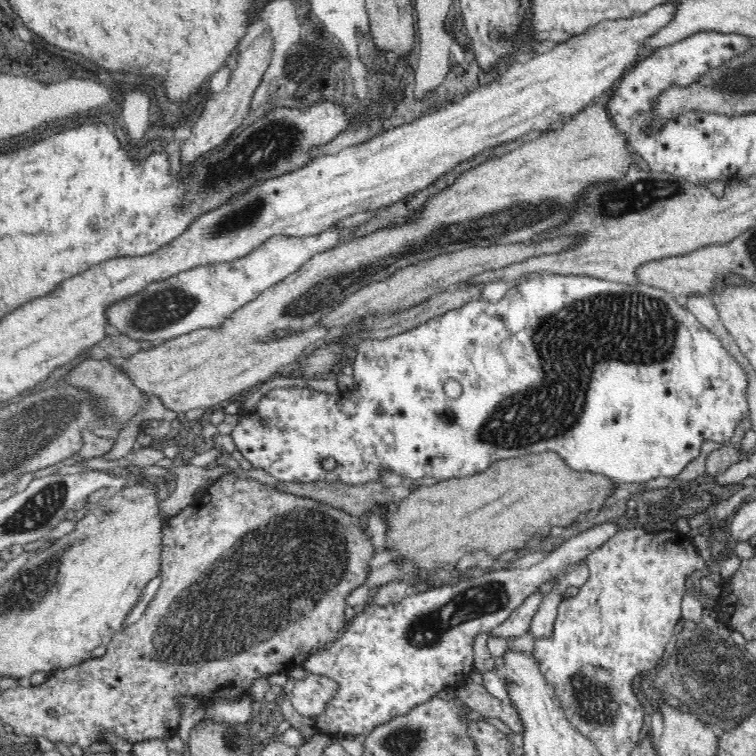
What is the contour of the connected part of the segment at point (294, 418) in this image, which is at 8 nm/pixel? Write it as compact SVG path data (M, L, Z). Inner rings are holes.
M552 273L542 274L541 276L532 276L532 278L526 278L525 280L519 280L515 284L509 284L509 289L502 299L498 302L486 301L483 298L472 299L467 303L464 303L458 308L449 310L440 316L435 316L430 320L427 320L424 324L419 324L409 331L402 332L402 334L389 336L388 338L378 339L364 339L361 340L357 346L352 350L351 362L353 367L353 378L356 382L356 388L349 390L348 392L340 392L336 395L328 395L315 391L310 386L306 389L301 388L276 388L272 390L268 395L263 396L259 401L259 404L254 408L252 412L245 412L240 408L239 414L241 420L234 428L231 436L232 440L237 446L237 450L244 455L244 459L250 462L256 469L262 469L266 471L270 476L278 479L281 482L314 482L315 480L323 481L342 481L346 484L360 484L370 481L379 480L380 471L394 471L400 474L404 479L411 479L413 483L421 483L423 481L433 480L448 480L452 478L460 478L466 476L472 476L478 474L478 472L486 471L492 463L496 463L506 458L518 458L518 456L526 456L526 454L539 454L550 450L556 452L562 461L566 461L566 465L570 469L574 469L578 472L594 472L596 474L603 474L609 476L615 483L621 482L643 482L646 483L648 480L654 480L658 476L666 476L666 478L676 478L680 472L688 466L690 462L700 456L702 450L702 444L708 440L708 442L718 442L719 444L729 444L730 438L734 435L736 427L738 427L748 416L750 415L749 408L749 397L748 397L748 377L746 377L746 371L744 367L736 361L734 355L730 355L730 351L722 345L722 341L712 333L712 331L706 329L706 325L700 323L700 321L690 312L686 307L682 307L680 299L674 296L672 293L667 293L665 290L646 286L640 282L632 284L618 283L609 280L600 280L599 278L592 278L590 276L578 276L578 275L555 275ZM446 380L456 380L462 387L462 394L458 398L450 398L446 396L446 390L444 385ZM326 458L334 458L336 460L336 468L334 470L324 470L322 461Z

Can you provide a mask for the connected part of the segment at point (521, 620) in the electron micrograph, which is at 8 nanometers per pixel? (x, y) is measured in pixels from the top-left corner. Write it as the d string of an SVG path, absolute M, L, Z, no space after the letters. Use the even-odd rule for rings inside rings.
M534 591L528 598L524 599L522 604L518 605L516 610L510 612L510 616L500 626L489 631L488 638L493 635L509 640L513 636L517 638L526 634L532 618L534 618L534 612L542 604L542 600L544 600L544 593Z

